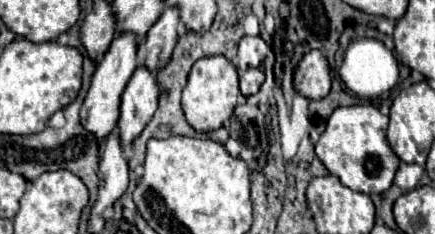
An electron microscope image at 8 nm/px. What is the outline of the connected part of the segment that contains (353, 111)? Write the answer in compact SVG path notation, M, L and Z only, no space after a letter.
M372 104L342 106L328 118L326 130L316 144L316 154L330 174L338 176L344 186L364 194L386 192L392 186L394 174L400 166L400 158L394 154L386 140L388 116L384 116Z

